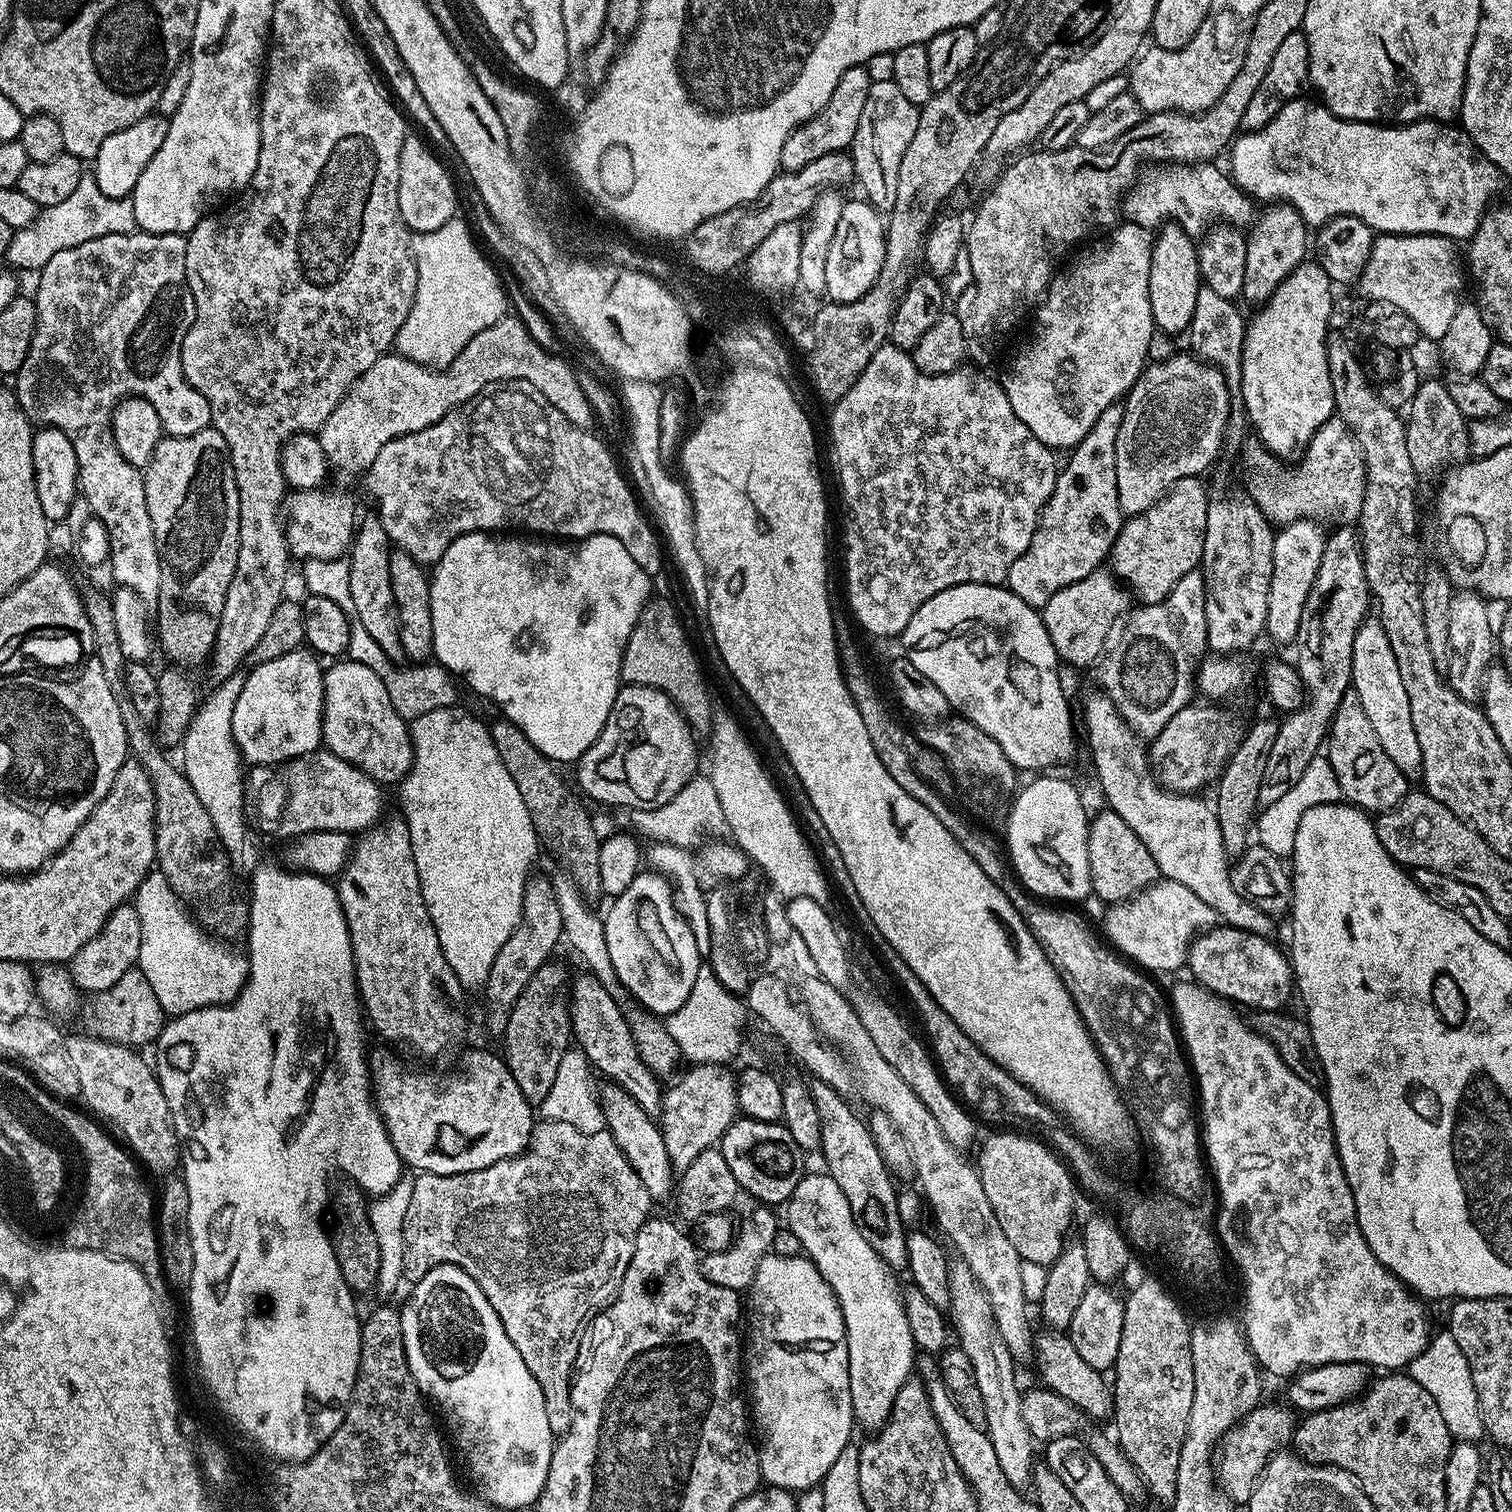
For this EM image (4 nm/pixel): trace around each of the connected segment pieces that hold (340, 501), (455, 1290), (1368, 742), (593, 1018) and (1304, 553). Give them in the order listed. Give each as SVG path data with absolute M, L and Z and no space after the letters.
M327 488L296 490L287 497L284 537L289 553L295 559L297 556L297 561L338 560L352 547L352 538L358 523L356 504L350 493L335 492L334 489Z
M440 1264L437 1268L431 1268L422 1279L415 1281L411 1288L412 1293L409 1294L408 1301L400 1308L400 1317L402 1318L402 1342L406 1350L406 1362L410 1366L410 1374L414 1378L414 1382L433 1405L436 1403L440 1407L440 1412L444 1415L445 1425L443 1424L443 1427L446 1432L446 1427L448 1427L449 1433L447 1432L447 1435L450 1440L450 1435L452 1435L452 1440L456 1443L456 1448L460 1451L460 1456L464 1459L469 1474L476 1479L476 1484L480 1487L478 1492L482 1499L488 1504L498 1506L501 1510L508 1510L508 1508L531 1509L546 1484L546 1474L550 1470L550 1458L554 1447L554 1433L550 1430L550 1422L546 1418L546 1402L542 1394L542 1386L538 1386L538 1378L534 1378L534 1374L530 1374L530 1370L527 1369L526 1362L522 1362L518 1348L514 1346L514 1342L510 1342L510 1336L506 1334L502 1322L494 1314L494 1308L490 1306L490 1302L486 1302L486 1294L482 1294L482 1290L474 1282L474 1278L470 1278L470 1274L466 1274L453 1264Z
M1351 690L1342 698L1332 719L1332 726L1328 729L1326 757L1333 767L1343 799L1369 814L1396 808L1400 799L1410 791L1410 781L1404 777L1402 770L1398 770L1398 766L1394 766L1394 762L1390 762L1386 750L1382 750L1362 710L1362 702L1358 702L1358 694Z
M585 974L571 981L568 993L568 1013L572 1023L572 1034L579 1051L583 1052L589 1064L597 1073L600 1072L607 1081L618 1085L646 1114L653 1118L659 1117L662 1110L664 1094L658 1076L650 1066L644 1065L634 1034L628 1024L625 1009L620 1009L621 1001L606 992L601 982L591 974Z
M1296 520L1285 524L1274 535L1274 564L1270 574L1270 594L1266 606L1267 639L1295 641L1298 626L1302 622L1302 606L1314 586L1318 566L1322 562L1322 550L1326 532L1315 520Z

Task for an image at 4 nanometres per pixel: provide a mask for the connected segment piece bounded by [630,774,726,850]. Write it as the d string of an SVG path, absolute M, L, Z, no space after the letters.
M703 774L697 775L689 784L682 786L682 790L678 790L678 794L670 798L670 802L654 810L631 810L630 818L633 826L637 828L635 831L641 837L649 836L649 841L673 844L689 850L699 849L709 837L720 834L720 831L723 833L726 828L722 806L718 802L718 793L714 791L711 779Z

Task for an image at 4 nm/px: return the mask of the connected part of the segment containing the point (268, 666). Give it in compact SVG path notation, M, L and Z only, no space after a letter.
M301 646L273 661L253 667L234 705L233 740L239 747L252 744L280 744L288 748L290 761L309 756L321 747L324 713L324 668L317 653Z

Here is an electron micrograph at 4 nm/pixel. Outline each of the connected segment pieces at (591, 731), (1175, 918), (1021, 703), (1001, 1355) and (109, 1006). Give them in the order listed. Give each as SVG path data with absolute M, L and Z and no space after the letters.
M471 532L450 542L450 546L446 546L446 554L442 554L430 572L430 614L434 618L432 656L435 663L442 665L463 683L465 680L478 695L500 704L502 716L518 726L542 755L553 762L571 765L579 761L580 755L595 742L598 734L602 734L602 726L606 726L606 718L610 718L614 698L622 687L620 663L624 647L645 604L653 595L652 584L653 577L648 576L646 570L642 570L642 566L630 558L630 550L626 550L626 546L622 546L622 542L610 534L594 534L585 540L571 542L549 542L544 538L529 538L524 534Z
M1163 878L1128 901L1111 905L1104 918L1107 941L1125 959L1148 972L1170 972L1182 968L1192 941L1201 932L1215 927L1220 920L1217 912L1194 891L1180 882Z
M959 584L942 590L938 594L934 594L934 598L930 598L922 606L918 606L914 618L910 618L906 630L900 633L898 640L899 643L904 643L903 655L908 657L910 662L914 662L915 667L922 670L923 674L926 674L927 678L938 686L942 694L949 700L951 707L956 712L960 711L957 713L963 719L974 722L974 726L978 726L983 732L990 734L990 738L994 738L994 742L998 742L998 746L1002 746L1002 754L1006 754L1006 758L1012 763L1013 768L1017 770L1029 768L1032 771L1030 773L1036 774L1041 770L1055 769L1052 768L1055 764L1064 764L1075 754L1076 736L1072 733L1072 712L1068 709L1068 700L1064 697L1063 686L1060 685L1059 668L1062 668L1062 664L1054 650L1054 642L1050 642L1050 634L1044 625L1044 617L1037 609L1022 602L1022 598L1018 598L1008 591L1007 587L995 584Z
M956 1258L949 1263L948 1289L950 1324L955 1338L957 1336L960 1339L958 1347L965 1352L973 1367L979 1393L986 1406L987 1433L990 1442L994 1442L998 1466L1002 1466L1012 1486L1027 1489L1032 1483L1032 1470L1038 1460L1038 1444L1032 1439L1026 1418L1022 1418L1022 1387L1016 1381L1017 1361L1013 1360L1006 1342L1002 1342L1002 1334L998 1334L998 1322L994 1322L994 1310L990 1310L990 1302L980 1288L978 1278L970 1274L970 1266L966 1266L964 1260Z
M138 968L127 971L108 991L95 995L96 1022L93 1031L103 1040L133 1048L153 1045L166 1023L164 1010L150 983Z

